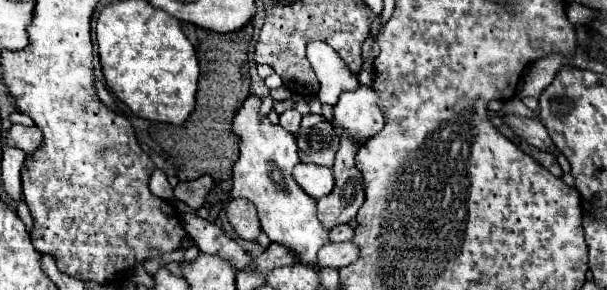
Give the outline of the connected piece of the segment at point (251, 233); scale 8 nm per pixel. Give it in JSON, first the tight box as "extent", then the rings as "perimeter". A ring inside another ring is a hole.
{"extent":[226,198,262,242],"perimeter":[[[242,198],[230,200],[226,206],[226,216],[240,238],[254,242],[260,236],[262,226],[256,214],[256,206],[252,202],[242,200]]]}

